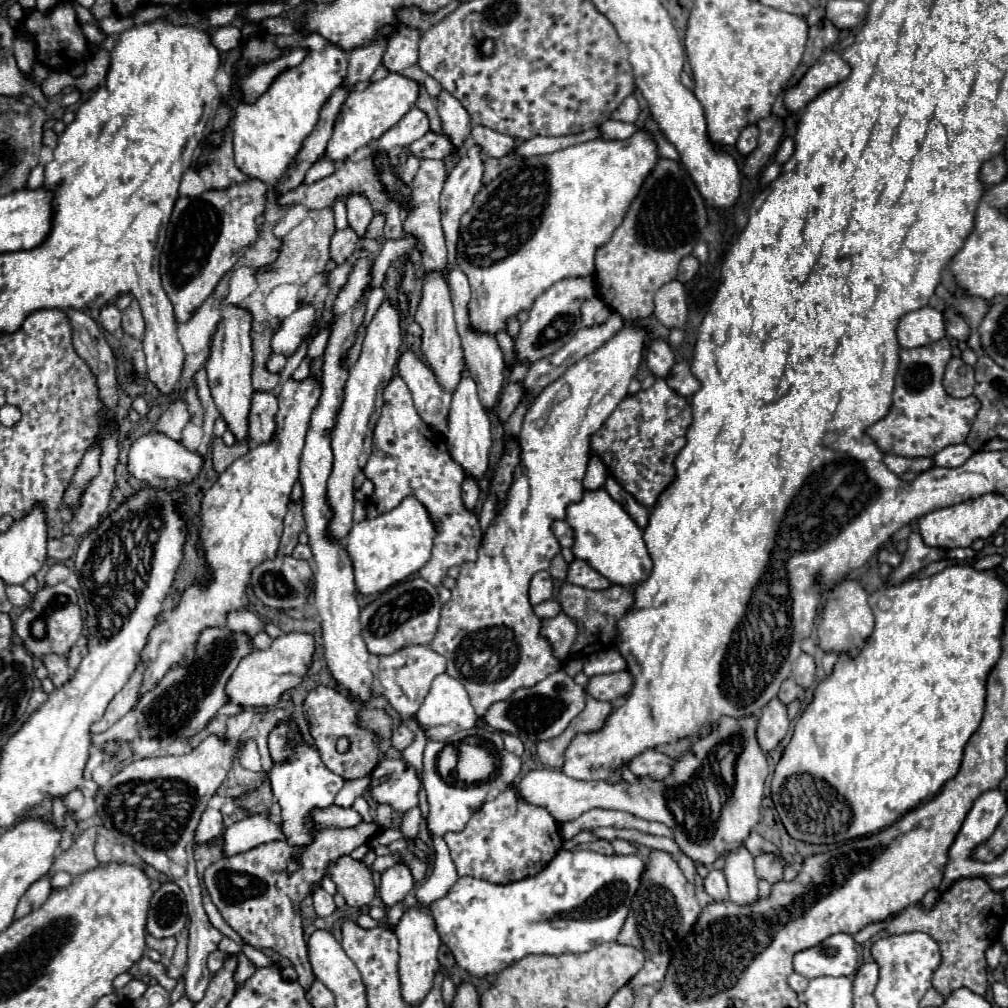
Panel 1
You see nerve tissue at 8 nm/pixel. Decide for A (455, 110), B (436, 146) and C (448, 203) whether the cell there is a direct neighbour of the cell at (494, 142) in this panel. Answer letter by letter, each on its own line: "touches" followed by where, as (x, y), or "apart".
A: touches (469, 133)
B: apart
C: touches (479, 148)

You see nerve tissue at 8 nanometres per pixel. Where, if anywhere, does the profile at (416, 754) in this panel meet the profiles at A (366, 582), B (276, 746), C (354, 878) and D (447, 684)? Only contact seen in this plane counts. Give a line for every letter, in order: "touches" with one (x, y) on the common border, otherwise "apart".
A: apart
B: apart
C: apart
D: touches (421, 728)

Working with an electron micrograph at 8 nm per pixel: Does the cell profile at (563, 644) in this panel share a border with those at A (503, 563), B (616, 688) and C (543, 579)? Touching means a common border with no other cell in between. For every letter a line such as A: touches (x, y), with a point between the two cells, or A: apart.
A: touches (550, 642)
B: apart
C: apart

